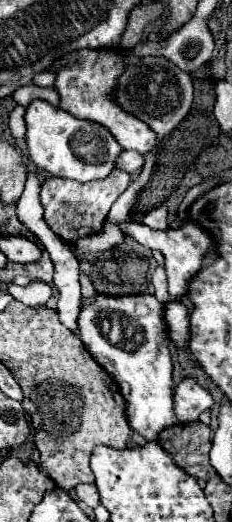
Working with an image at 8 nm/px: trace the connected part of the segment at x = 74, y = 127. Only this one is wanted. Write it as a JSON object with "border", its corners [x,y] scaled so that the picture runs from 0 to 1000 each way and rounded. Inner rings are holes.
{"border":[[[142,192],[116,203],[108,238],[116,238],[108,268],[116,268],[125,299],[159,322],[203,326],[220,337],[306,341],[341,349],[453,341],[487,326],[496,303],[522,291],[496,264],[461,257],[461,245],[435,245],[427,238],[375,230],[332,230],[280,211],[254,211],[246,203],[194,192]]]}

